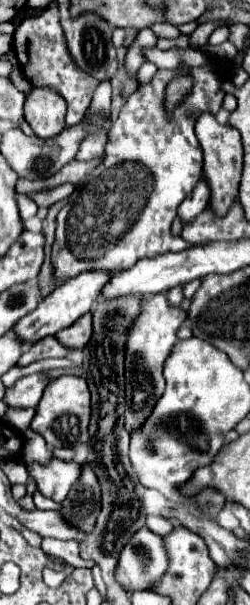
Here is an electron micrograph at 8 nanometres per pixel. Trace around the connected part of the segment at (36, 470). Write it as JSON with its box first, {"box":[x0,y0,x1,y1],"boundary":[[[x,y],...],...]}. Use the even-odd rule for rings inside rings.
{"box":[26,459,80,501],"boundary":[[[50,459],[46,465],[30,463],[26,465],[30,479],[36,483],[36,489],[52,499],[52,501],[64,501],[68,495],[68,489],[74,481],[80,477],[80,465],[76,461],[60,461]]]}

